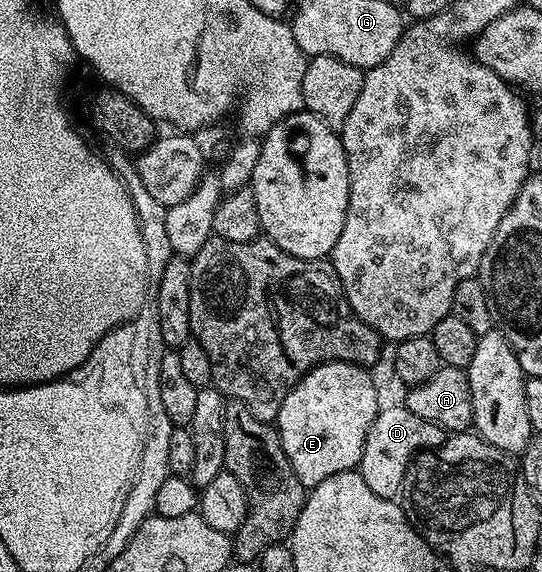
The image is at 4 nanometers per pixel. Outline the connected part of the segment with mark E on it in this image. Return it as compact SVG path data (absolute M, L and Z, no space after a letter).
M328 361L314 367L282 399L274 428L294 467L294 475L311 487L335 473L359 466L366 435L382 408L376 385L367 368L348 361Z

